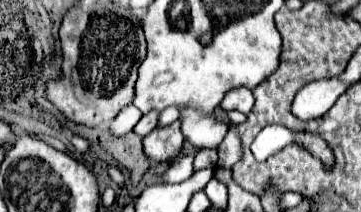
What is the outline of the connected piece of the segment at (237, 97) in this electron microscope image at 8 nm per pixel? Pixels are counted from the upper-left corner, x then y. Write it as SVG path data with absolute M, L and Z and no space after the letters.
M233 88L225 94L219 106L223 110L239 110L243 114L249 114L253 108L253 94L249 88Z

